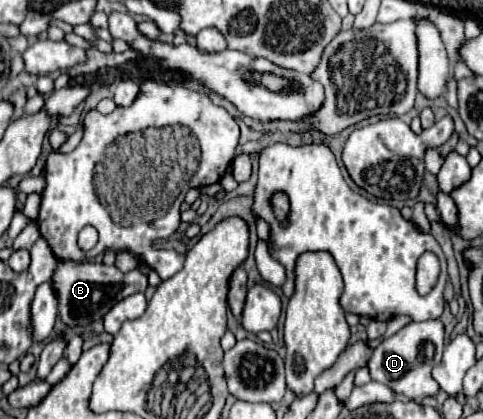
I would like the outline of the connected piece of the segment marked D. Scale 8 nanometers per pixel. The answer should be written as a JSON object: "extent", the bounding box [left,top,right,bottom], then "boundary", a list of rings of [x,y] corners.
{"extent":[368,319,444,401],"boundary":[[[440,319],[408,323],[392,337],[386,337],[380,341],[380,345],[374,349],[368,361],[368,369],[374,381],[388,385],[398,395],[404,395],[412,401],[420,401],[424,397],[434,397],[440,391],[430,371],[434,365],[440,363],[442,349],[444,349],[444,325]]]}

